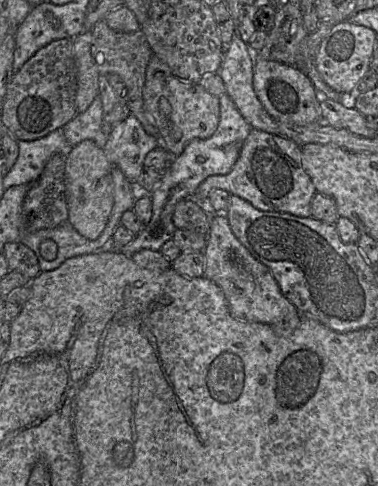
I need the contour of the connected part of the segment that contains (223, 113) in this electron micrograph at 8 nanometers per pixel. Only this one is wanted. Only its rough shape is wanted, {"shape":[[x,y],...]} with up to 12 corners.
{"shape":[[227,94],[207,139],[173,157],[150,194],[152,216],[130,243],[95,252],[159,251],[176,229],[177,202],[226,175],[252,127]]}

